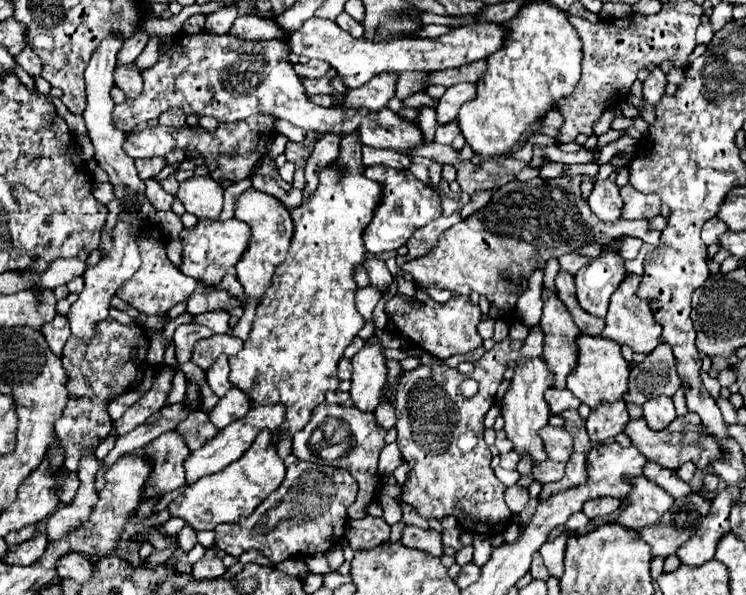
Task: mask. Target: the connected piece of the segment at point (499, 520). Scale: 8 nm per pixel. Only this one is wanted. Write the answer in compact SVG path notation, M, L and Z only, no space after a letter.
M505 338L503 342L497 342L493 350L487 350L479 358L479 362L473 362L475 370L469 376L479 382L479 392L473 398L461 396L459 384L463 382L465 376L449 366L419 366L401 376L397 398L395 398L395 414L397 414L395 428L397 428L399 450L409 466L407 480L401 486L403 488L401 498L405 504L411 504L421 518L441 520L443 516L455 516L463 530L473 534L487 534L487 536L499 534L511 522L513 514L503 500L503 492L507 486L497 480L497 476L489 466L491 452L487 450L487 444L483 440L483 416L487 414L487 410L496 399L503 372L507 370L507 362L524 358L518 356L521 356L521 350L511 350L509 338Z

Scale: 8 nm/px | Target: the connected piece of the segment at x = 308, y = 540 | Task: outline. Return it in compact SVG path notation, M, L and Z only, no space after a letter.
M293 454L285 458L285 480L281 484L281 488L277 488L275 492L271 492L271 496L267 496L267 500L263 500L263 504L259 504L259 508L255 508L255 512L235 524L219 524L215 528L215 546L221 548L223 552L231 554L231 556L241 556L245 550L255 548L261 550L273 564L283 562L287 558L293 556L317 556L317 554L325 554L331 546L337 546L345 534L345 524L347 524L347 508L351 506L351 502L355 502L357 496L357 484L353 480L351 474L347 474L343 468L333 468L333 466L321 466L321 464L313 464L313 462L303 462L299 458L295 458Z

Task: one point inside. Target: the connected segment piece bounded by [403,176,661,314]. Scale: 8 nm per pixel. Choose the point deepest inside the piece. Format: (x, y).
(526, 223)

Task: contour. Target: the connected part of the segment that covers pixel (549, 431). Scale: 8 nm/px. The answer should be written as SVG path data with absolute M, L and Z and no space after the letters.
M547 426L547 428L543 428L543 432L539 432L539 436L543 440L543 448L545 448L549 460L555 460L555 462L569 460L571 452L573 452L573 438L563 428Z

